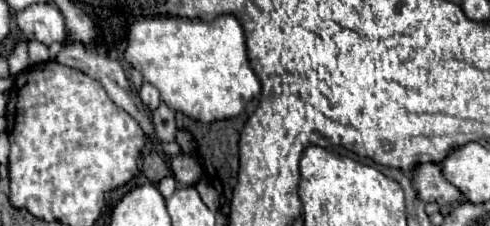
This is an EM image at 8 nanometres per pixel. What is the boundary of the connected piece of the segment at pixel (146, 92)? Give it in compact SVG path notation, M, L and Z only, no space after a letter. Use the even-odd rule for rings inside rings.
M143 82L141 90L139 90L139 98L143 100L143 104L151 110L155 110L159 104L161 104L161 96L159 96L159 90L155 86L151 86L149 82Z

